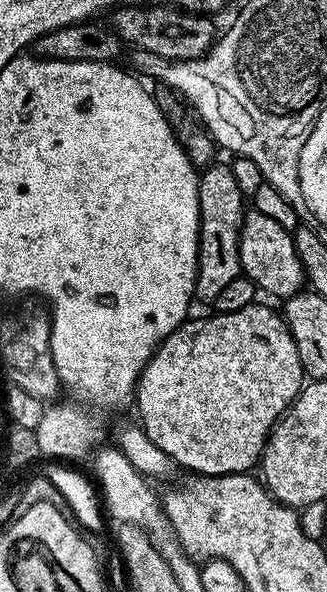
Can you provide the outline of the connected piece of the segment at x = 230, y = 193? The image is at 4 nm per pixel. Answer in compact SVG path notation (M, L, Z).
M212 163L199 173L199 262L195 297L213 303L232 279L241 275L239 236L243 230L245 198L230 164Z

